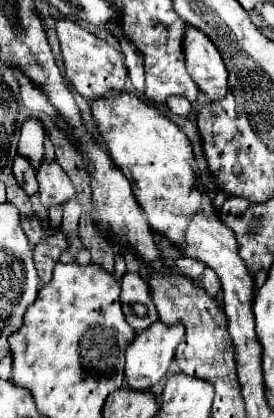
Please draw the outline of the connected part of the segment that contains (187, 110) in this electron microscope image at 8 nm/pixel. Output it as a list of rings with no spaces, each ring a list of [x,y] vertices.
[[[171,97],[171,99],[167,101],[167,107],[169,107],[175,115],[185,117],[185,119],[189,119],[189,117],[193,115],[193,107],[191,107],[191,103],[189,103],[185,97]]]

